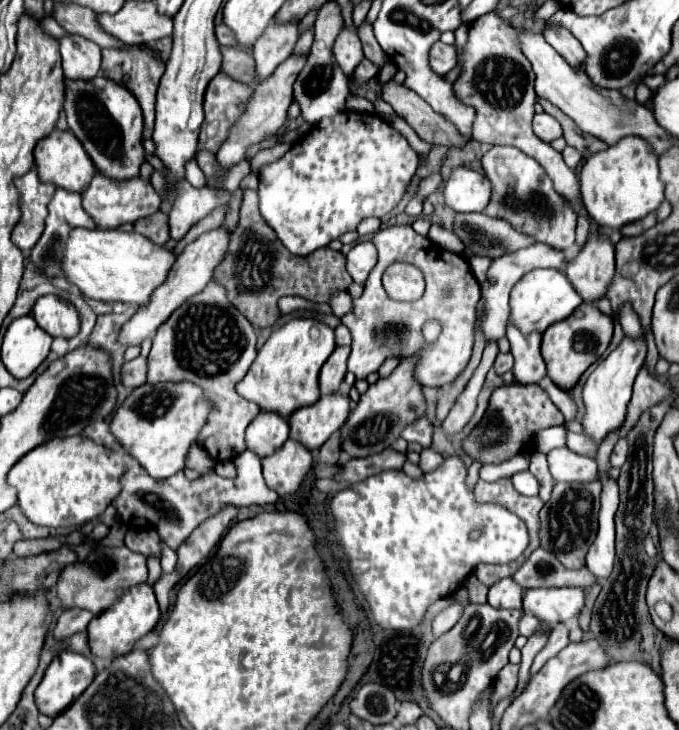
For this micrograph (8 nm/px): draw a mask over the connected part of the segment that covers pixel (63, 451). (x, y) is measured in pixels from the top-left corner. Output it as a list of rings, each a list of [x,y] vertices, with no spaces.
[[[88,436],[52,438],[22,456],[8,474],[8,482],[18,490],[22,512],[40,526],[68,528],[96,520],[120,494],[124,462],[110,448],[88,440]]]

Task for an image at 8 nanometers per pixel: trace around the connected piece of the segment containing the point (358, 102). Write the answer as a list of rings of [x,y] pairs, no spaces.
[[[352,96],[352,98],[348,98],[348,100],[346,100],[346,108],[348,108],[348,110],[356,110],[356,112],[370,112],[370,114],[376,114],[372,102],[366,100],[364,96]]]

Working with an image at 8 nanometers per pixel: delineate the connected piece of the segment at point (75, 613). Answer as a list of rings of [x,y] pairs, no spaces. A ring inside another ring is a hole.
[[[72,608],[72,610],[64,610],[56,622],[56,630],[54,636],[56,638],[68,638],[74,632],[82,632],[88,628],[90,620],[94,618],[92,612],[84,612],[80,608]]]

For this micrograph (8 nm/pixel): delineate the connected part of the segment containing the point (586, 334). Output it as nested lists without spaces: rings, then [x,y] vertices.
[[[580,304],[566,320],[554,322],[542,334],[542,358],[548,368],[548,378],[564,392],[570,392],[586,368],[596,362],[612,340],[612,318],[602,314],[594,304]]]

